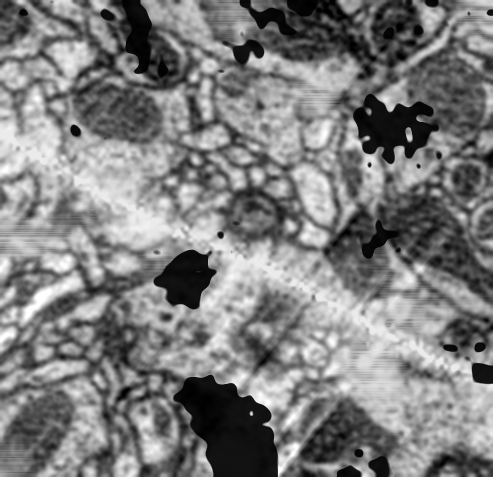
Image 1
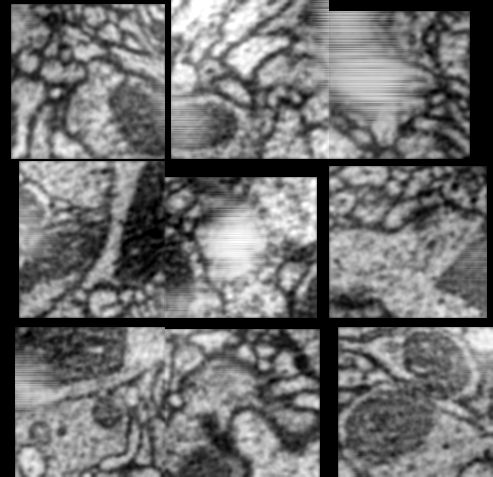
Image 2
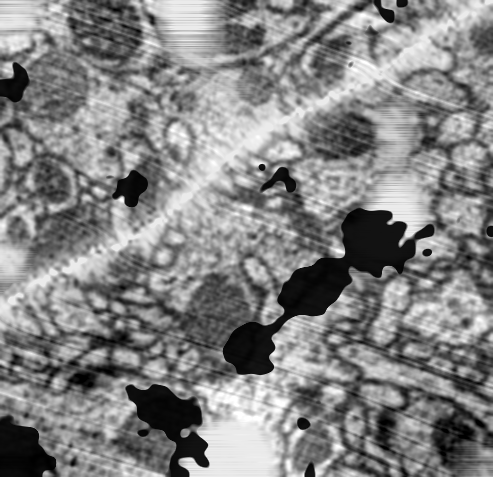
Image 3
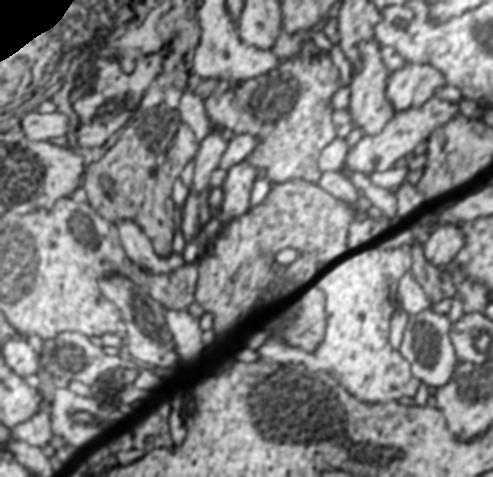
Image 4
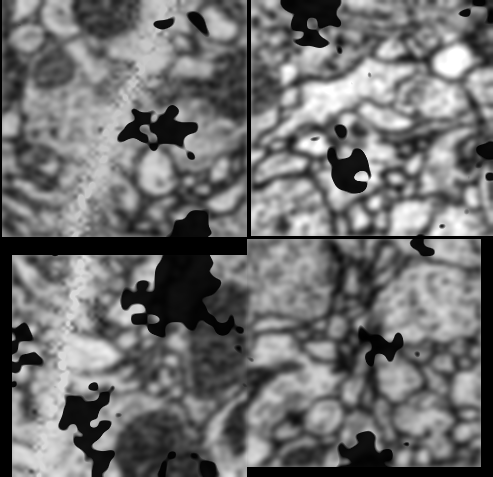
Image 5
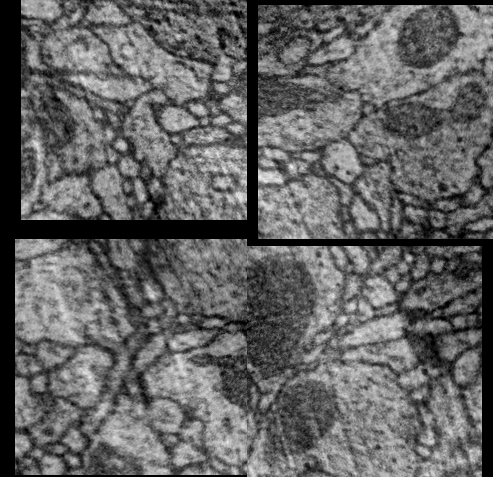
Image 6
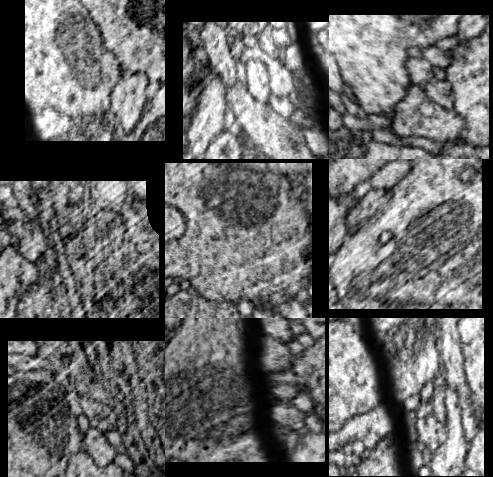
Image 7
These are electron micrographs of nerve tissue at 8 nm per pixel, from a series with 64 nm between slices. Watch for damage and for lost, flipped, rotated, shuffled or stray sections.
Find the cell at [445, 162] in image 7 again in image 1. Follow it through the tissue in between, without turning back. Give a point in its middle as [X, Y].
[190, 327]

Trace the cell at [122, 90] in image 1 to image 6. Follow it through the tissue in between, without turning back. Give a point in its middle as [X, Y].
[147, 142]

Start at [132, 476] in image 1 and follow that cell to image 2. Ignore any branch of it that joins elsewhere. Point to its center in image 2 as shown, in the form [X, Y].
[39, 153]

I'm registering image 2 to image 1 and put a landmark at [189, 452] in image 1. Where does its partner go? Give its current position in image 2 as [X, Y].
[292, 304]

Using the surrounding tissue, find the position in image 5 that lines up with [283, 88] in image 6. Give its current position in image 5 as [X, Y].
[223, 76]

